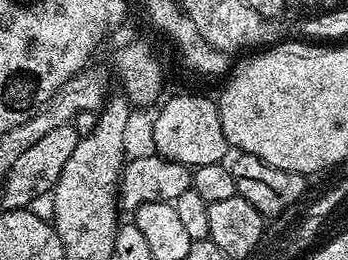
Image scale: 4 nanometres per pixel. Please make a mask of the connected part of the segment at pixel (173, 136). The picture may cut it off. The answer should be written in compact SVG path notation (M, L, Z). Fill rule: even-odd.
M173 96L153 120L153 148L165 160L188 164L190 169L222 163L231 149L223 134L217 100L209 96Z

